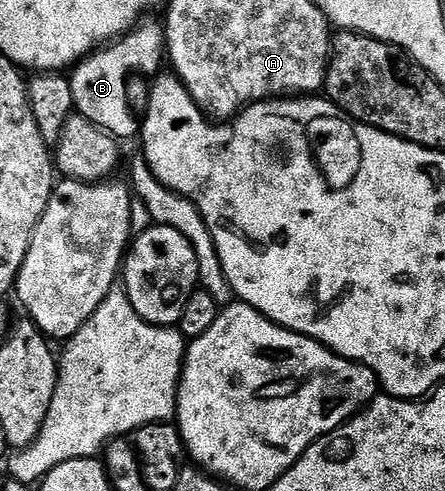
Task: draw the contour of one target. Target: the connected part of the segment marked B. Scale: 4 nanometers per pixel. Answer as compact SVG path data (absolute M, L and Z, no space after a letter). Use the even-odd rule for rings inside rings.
M143 21L127 34L95 50L68 74L75 111L119 140L137 139L140 134L140 118L134 115L134 110L130 107L130 77L133 74L157 75L163 69L167 57L163 23L150 21Z

